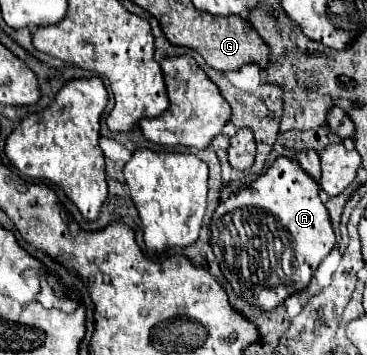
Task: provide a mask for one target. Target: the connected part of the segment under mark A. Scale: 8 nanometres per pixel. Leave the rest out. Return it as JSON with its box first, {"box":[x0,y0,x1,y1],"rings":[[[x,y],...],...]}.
{"box":[210,157,336,311],"rings":[[[278,157],[254,183],[218,205],[218,209],[222,205],[254,205],[254,213],[252,209],[248,213],[214,213],[210,223],[210,245],[222,275],[248,305],[272,311],[286,297],[306,289],[320,261],[334,247],[336,237],[318,191],[318,183],[296,161]]]}

